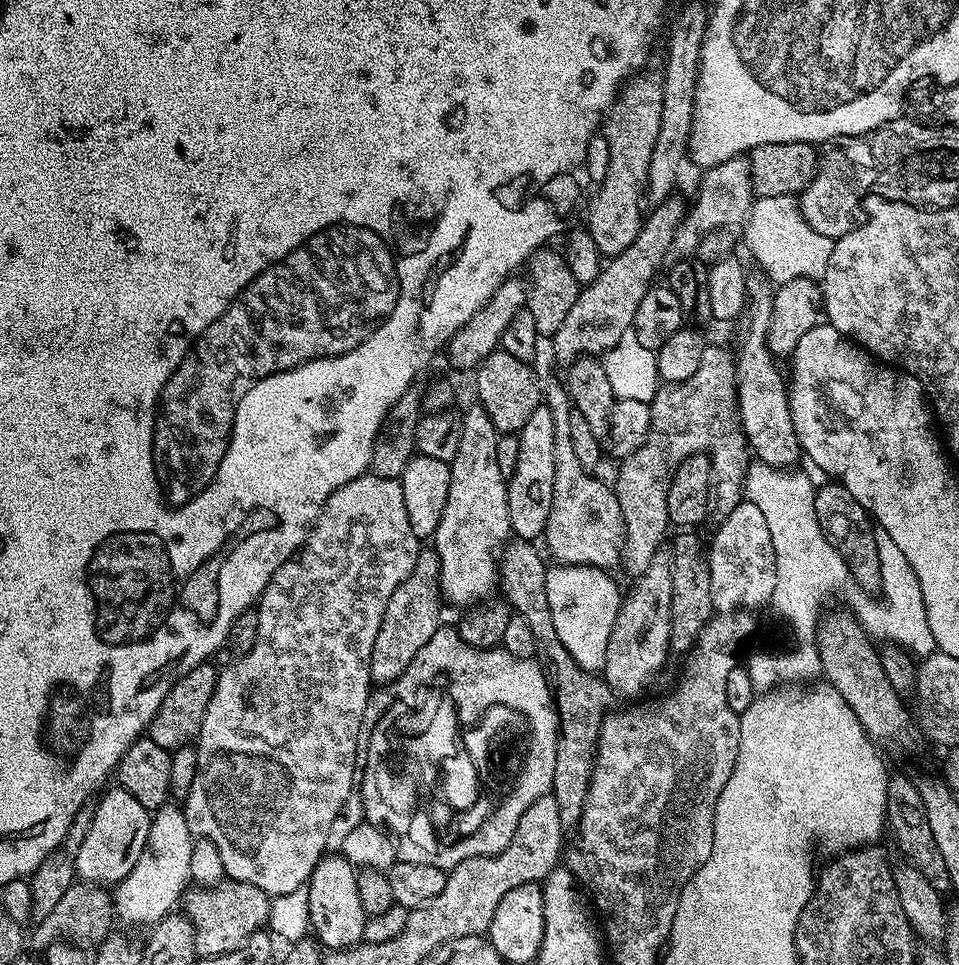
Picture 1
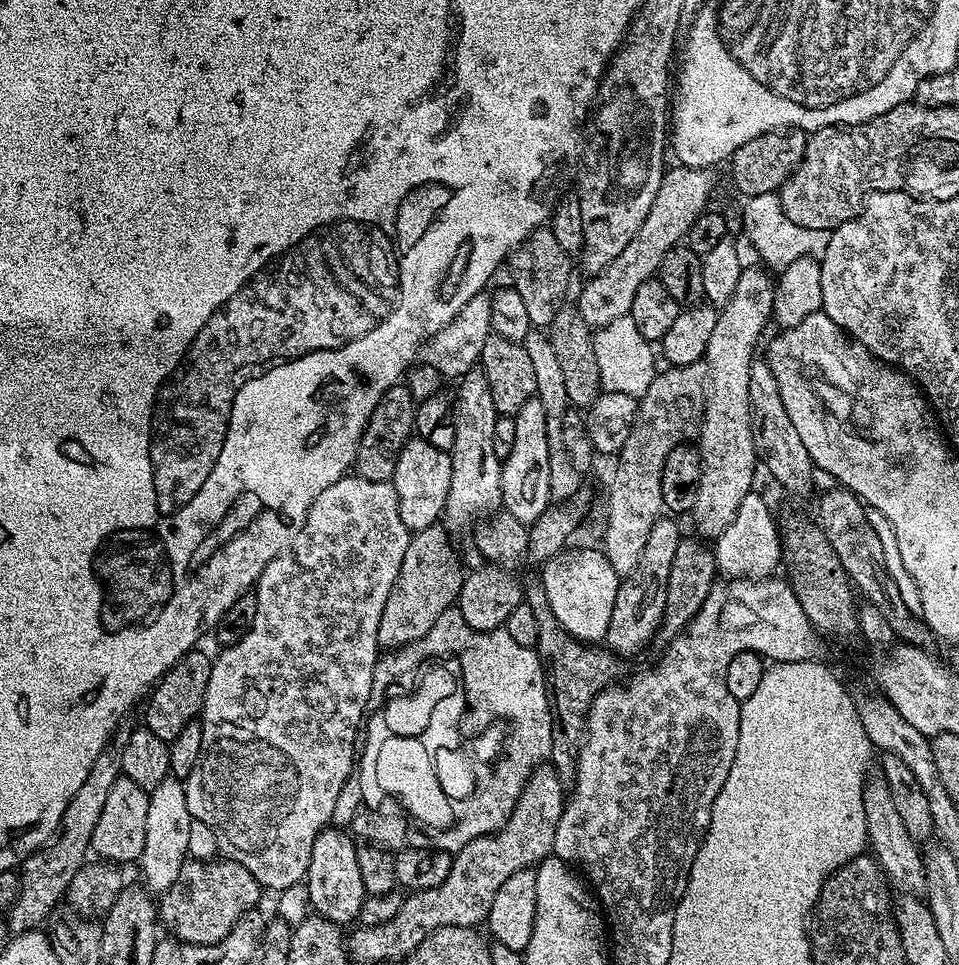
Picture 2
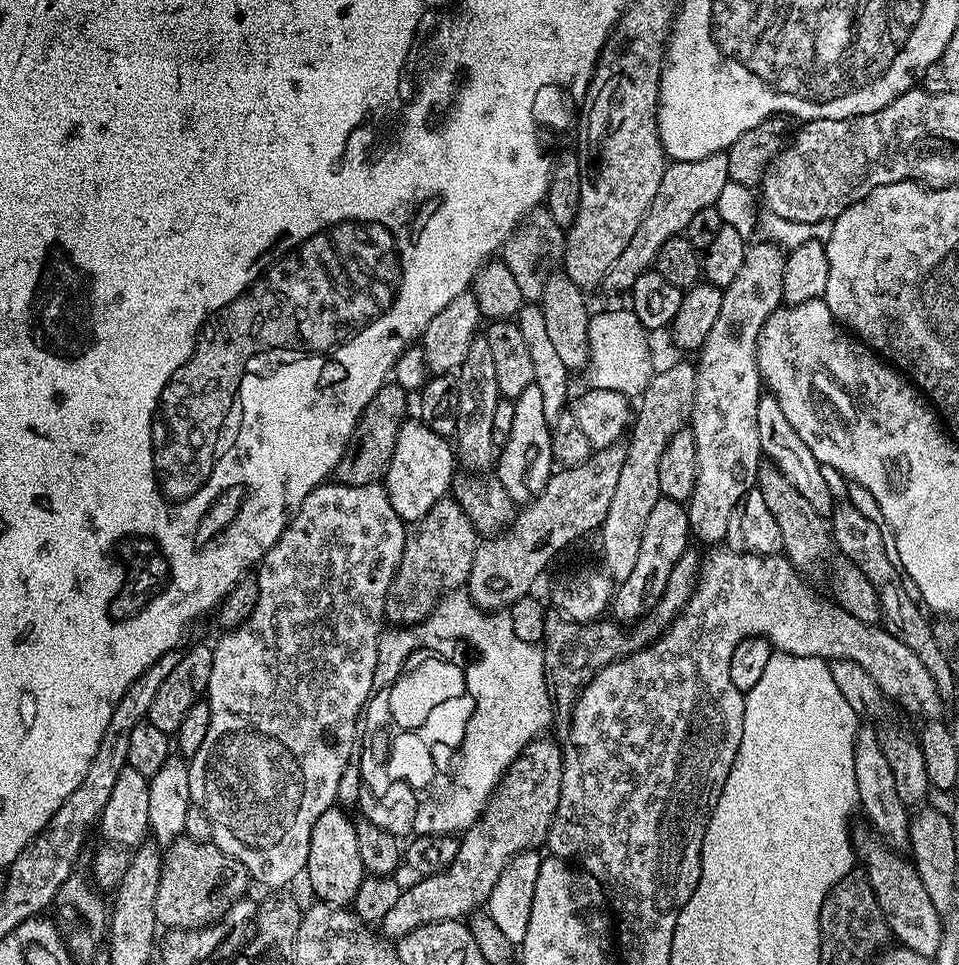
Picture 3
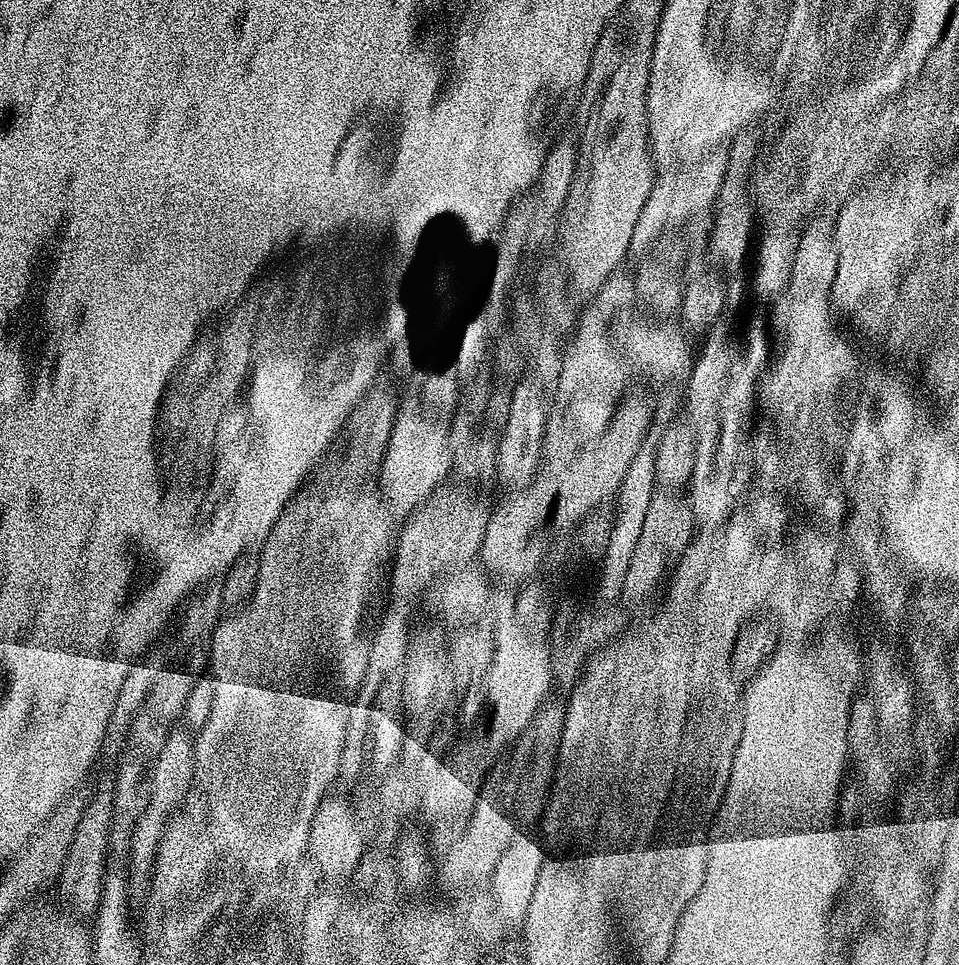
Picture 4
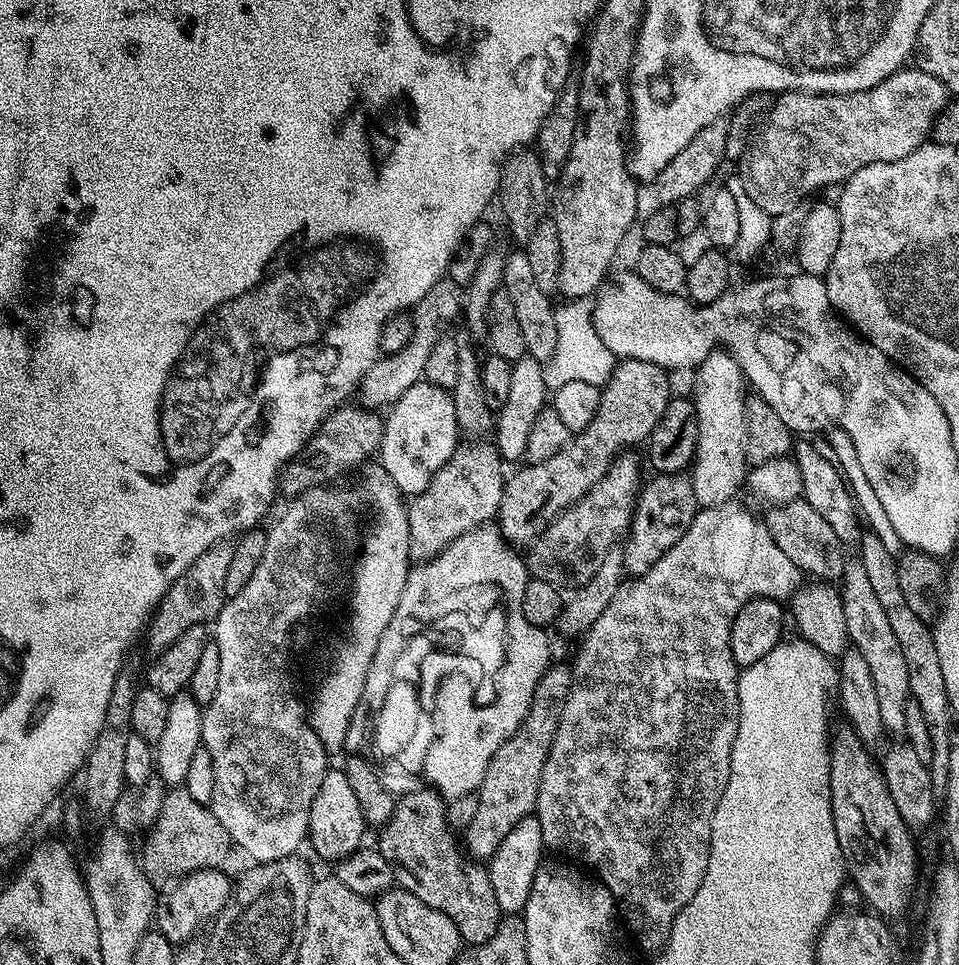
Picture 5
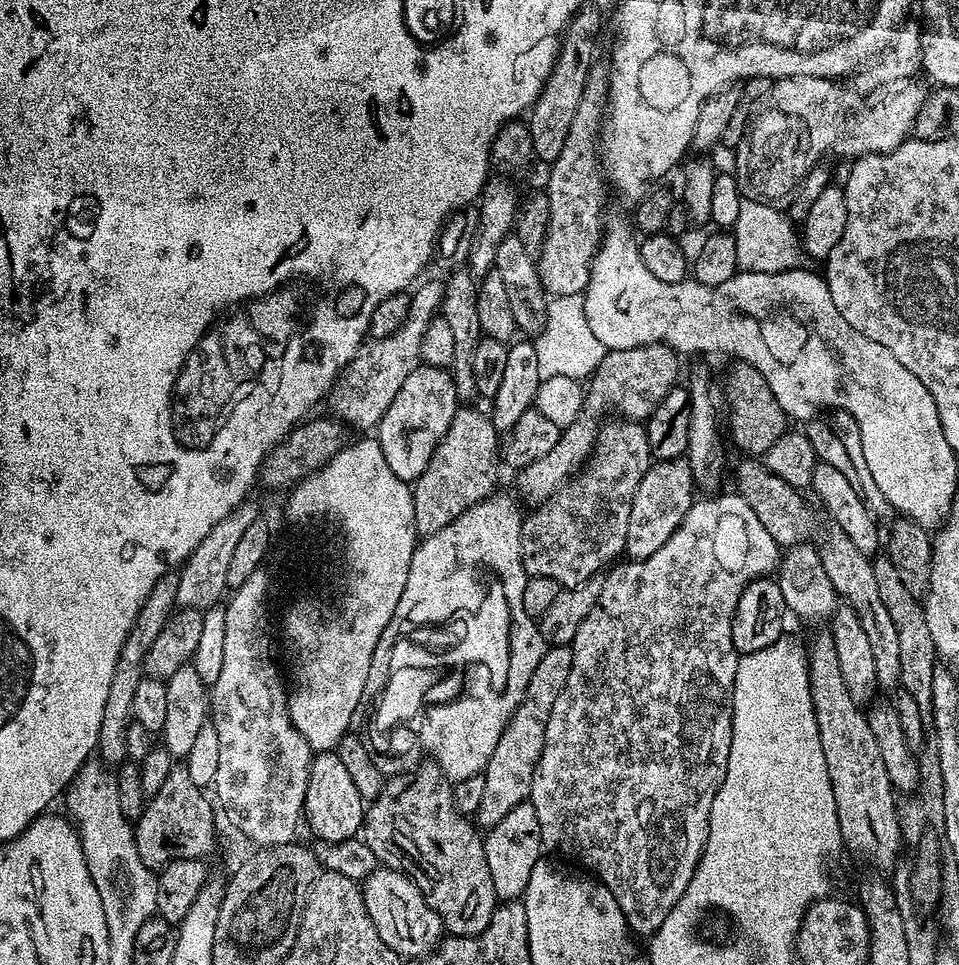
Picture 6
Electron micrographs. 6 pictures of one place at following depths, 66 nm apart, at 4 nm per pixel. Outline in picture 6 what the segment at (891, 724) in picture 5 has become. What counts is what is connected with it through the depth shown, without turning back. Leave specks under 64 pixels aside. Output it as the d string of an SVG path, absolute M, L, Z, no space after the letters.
M832 530L825 538L824 545L819 545L818 551L822 566L826 566L826 578L830 578L843 603L854 610L862 624L863 633L870 642L877 685L881 689L899 689L902 661L898 658L898 630L894 630L894 622L890 622L890 610L886 610L886 605L878 594L878 582L874 579L869 553L858 550L858 546L854 546L854 542L850 542L850 538L846 538L846 534L839 530Z

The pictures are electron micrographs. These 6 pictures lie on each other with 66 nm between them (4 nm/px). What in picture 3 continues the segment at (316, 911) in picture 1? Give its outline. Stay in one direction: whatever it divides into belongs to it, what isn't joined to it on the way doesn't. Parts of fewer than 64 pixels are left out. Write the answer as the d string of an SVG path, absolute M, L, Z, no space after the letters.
M333 806L326 810L326 814L322 814L322 818L318 818L318 822L314 822L314 830L310 834L310 854L308 855L308 867L306 869L306 877L308 876L308 884L312 887L312 892L317 901L325 904L334 904L337 906L351 905L352 899L358 894L358 886L363 882L366 875L364 867L362 866L362 857L358 854L358 834L356 833L356 826L353 817L348 817L349 814L343 807Z

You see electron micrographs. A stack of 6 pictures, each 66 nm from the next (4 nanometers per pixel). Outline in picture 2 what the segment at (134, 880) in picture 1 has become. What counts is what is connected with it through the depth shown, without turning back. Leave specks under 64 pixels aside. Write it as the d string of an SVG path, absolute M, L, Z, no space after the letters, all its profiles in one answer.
M169 776L158 787L151 789L146 810L146 846L138 861L145 880L143 883L149 891L162 894L181 872L181 866L188 856L192 820L186 805L184 785L176 777Z

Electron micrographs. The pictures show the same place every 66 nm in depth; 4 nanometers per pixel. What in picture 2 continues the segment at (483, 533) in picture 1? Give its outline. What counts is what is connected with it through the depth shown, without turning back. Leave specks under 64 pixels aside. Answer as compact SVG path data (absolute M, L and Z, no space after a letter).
M480 370L467 372L459 381L458 411L455 413L456 429L454 446L450 453L452 473L450 474L450 494L446 498L444 516L453 529L464 528L471 520L481 521L495 513L502 501L502 461L494 454L494 422L498 413L494 398L490 398L490 382L486 382Z

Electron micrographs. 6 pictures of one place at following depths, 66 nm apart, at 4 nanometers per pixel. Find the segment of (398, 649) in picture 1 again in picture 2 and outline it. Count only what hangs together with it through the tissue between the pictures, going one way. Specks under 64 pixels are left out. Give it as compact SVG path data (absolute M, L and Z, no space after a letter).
M434 523L426 530L415 533L406 546L406 558L402 558L402 570L398 570L398 578L394 578L394 586L390 586L390 598L386 598L386 606L382 609L382 622L378 622L378 642L381 649L397 650L415 640L421 640L430 634L430 626L442 618L442 614L457 603L460 587L464 584L465 569L460 569L460 560L452 549L452 540L448 537L449 529L440 528Z

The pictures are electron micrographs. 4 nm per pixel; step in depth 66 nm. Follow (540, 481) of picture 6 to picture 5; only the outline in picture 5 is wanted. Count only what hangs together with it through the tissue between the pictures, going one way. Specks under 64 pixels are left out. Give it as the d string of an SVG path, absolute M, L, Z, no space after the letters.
M620 360L602 386L600 405L590 426L575 433L554 458L537 464L525 463L524 468L505 479L498 527L509 545L531 545L560 513L578 502L606 475L617 456L636 446L632 444L643 445L647 441L654 426L658 426L658 418L662 418L662 410L666 410L674 396L668 376L654 362Z

